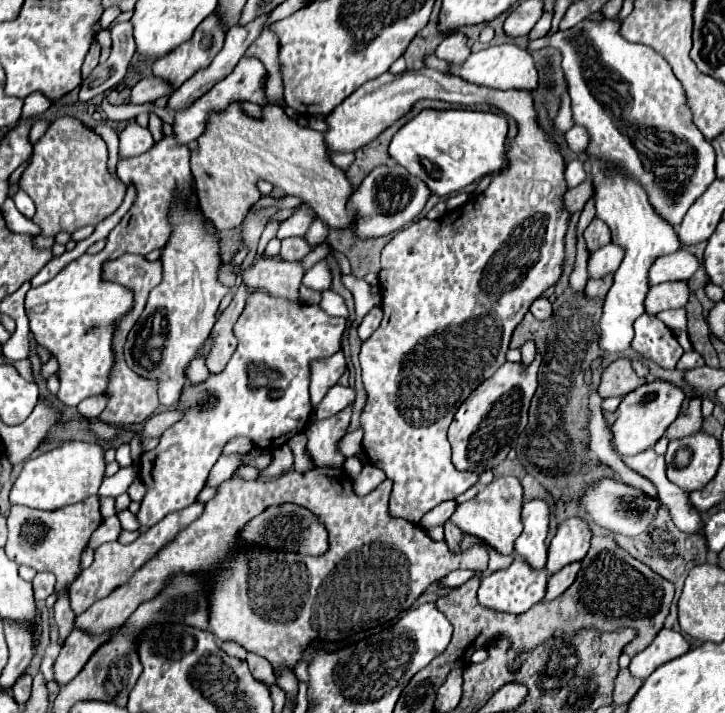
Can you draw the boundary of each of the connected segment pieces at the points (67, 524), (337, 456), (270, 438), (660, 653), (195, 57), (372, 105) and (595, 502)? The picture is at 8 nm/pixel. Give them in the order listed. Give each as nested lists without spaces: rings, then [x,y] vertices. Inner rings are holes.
[[[92,495],[84,501],[66,505],[64,509],[56,511],[40,511],[40,509],[28,509],[24,505],[12,505],[8,515],[8,543],[4,547],[6,555],[20,563],[34,567],[36,571],[50,571],[56,575],[56,589],[60,591],[60,597],[54,605],[54,619],[58,625],[58,645],[64,645],[66,637],[74,629],[74,611],[68,603],[68,587],[80,573],[80,555],[88,545],[90,535],[96,531],[96,527],[102,523],[100,511],[98,511],[98,495]]]
[[[350,407],[340,411],[338,415],[324,419],[324,421],[312,421],[306,427],[308,445],[306,455],[314,463],[314,467],[342,467],[344,455],[338,451],[338,443],[346,435],[346,429],[350,425]]]
[[[266,293],[248,295],[244,313],[240,315],[238,323],[234,325],[234,335],[238,337],[238,347],[236,347],[232,359],[228,361],[226,369],[224,369],[220,375],[210,375],[208,381],[204,381],[204,383],[200,383],[200,385],[190,385],[190,383],[186,385],[186,389],[184,389],[184,393],[182,393],[182,397],[180,397],[180,405],[176,407],[176,409],[184,411],[184,417],[182,417],[176,425],[172,425],[170,429],[164,431],[164,435],[160,437],[160,443],[158,443],[158,447],[156,447],[154,451],[144,453],[142,459],[140,459],[140,463],[142,463],[142,467],[140,467],[140,479],[142,479],[142,481],[146,483],[146,487],[148,487],[146,497],[144,497],[144,501],[142,501],[142,507],[140,507],[138,515],[136,515],[138,521],[142,523],[142,527],[152,527],[152,525],[158,523],[160,519],[164,519],[168,513],[180,511],[180,509],[192,505],[192,503],[196,501],[196,495],[202,491],[202,487],[204,487],[204,483],[206,483],[208,471],[212,469],[212,465],[214,465],[216,459],[220,457],[222,447],[224,447],[232,437],[236,437],[236,435],[248,435],[248,439],[250,439],[256,447],[260,447],[260,449],[270,449],[280,437],[284,437],[284,435],[290,437],[290,435],[296,435],[296,433],[304,431],[304,427],[308,425],[310,413],[312,413],[310,395],[308,395],[308,365],[310,365],[312,359],[330,357],[330,355],[338,353],[338,351],[342,349],[342,335],[344,335],[344,329],[346,329],[346,321],[344,321],[342,317],[332,317],[332,315],[324,313],[322,307],[318,307],[318,305],[306,305],[306,303],[300,303],[300,301],[288,301],[288,299],[280,299],[280,297],[270,297],[270,295],[266,295]]]
[[[662,629],[644,651],[640,651],[636,657],[632,657],[630,673],[638,679],[646,679],[660,665],[684,655],[688,649],[690,649],[690,645],[680,633],[670,631],[670,629]]]
[[[216,13],[208,15],[200,27],[196,27],[192,39],[182,43],[164,59],[154,61],[154,75],[168,79],[174,87],[180,87],[186,79],[190,79],[198,69],[204,69],[212,63],[216,53],[220,53],[226,37],[226,27],[222,25]]]
[[[436,69],[406,71],[402,75],[384,73],[356,89],[326,117],[330,129],[324,133],[324,139],[330,153],[356,151],[370,143],[404,117],[420,99],[438,99],[458,105],[494,105],[518,123],[518,135],[510,141],[508,171],[496,175],[484,193],[440,219],[430,221],[424,217],[414,221],[396,233],[382,251],[382,269],[378,277],[384,319],[378,331],[362,343],[360,351],[362,381],[368,391],[368,403],[360,419],[364,429],[362,445],[368,461],[382,469],[394,483],[388,505],[390,517],[410,523],[420,523],[438,503],[456,499],[478,481],[478,474],[456,471],[452,465],[450,443],[446,439],[448,425],[462,401],[506,363],[506,349],[512,333],[528,313],[532,301],[560,279],[564,267],[564,237],[570,219],[564,207],[564,157],[558,143],[538,125],[534,99],[526,91],[496,91],[454,75],[444,75]]]
[[[600,479],[598,485],[594,485],[582,499],[582,507],[592,517],[594,523],[600,527],[606,527],[610,531],[622,533],[622,535],[640,535],[648,529],[652,519],[656,517],[656,511],[660,509],[660,501],[654,501],[646,497],[642,491],[614,479]]]

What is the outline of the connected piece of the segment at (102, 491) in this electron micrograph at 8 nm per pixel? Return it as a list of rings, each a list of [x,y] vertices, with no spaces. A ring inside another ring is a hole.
[[[124,467],[116,475],[112,475],[112,477],[108,477],[108,479],[102,481],[102,485],[98,489],[98,495],[100,497],[118,497],[118,495],[126,493],[126,489],[130,487],[130,483],[134,479],[136,479],[134,467]]]

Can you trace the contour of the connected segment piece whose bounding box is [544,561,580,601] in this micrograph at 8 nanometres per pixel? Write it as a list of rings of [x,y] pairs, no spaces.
[[[576,561],[576,563],[570,563],[570,565],[562,567],[554,575],[550,575],[550,579],[548,579],[548,591],[546,591],[546,597],[544,599],[546,601],[552,601],[558,595],[562,595],[572,585],[572,581],[576,579],[576,573],[578,571],[580,571],[580,563]]]

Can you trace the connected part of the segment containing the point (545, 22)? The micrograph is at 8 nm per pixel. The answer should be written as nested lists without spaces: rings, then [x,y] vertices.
[[[544,13],[540,17],[540,21],[534,25],[534,29],[530,31],[528,39],[540,39],[540,37],[546,37],[550,33],[550,23],[552,23],[552,13]]]

